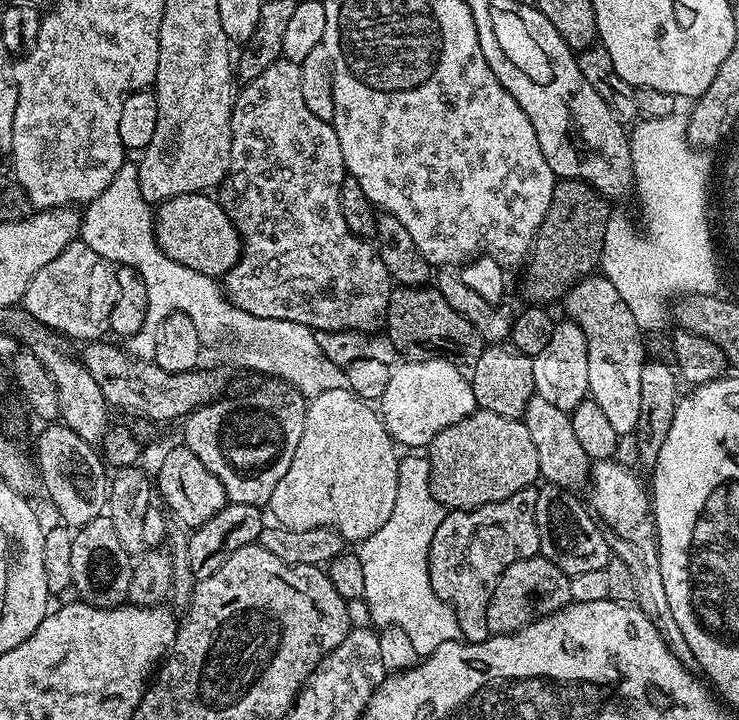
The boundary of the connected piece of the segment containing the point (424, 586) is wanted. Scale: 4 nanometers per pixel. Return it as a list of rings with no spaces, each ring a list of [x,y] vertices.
[[[405,455],[398,466],[398,498],[394,498],[394,510],[390,518],[386,518],[386,526],[363,540],[358,548],[362,575],[366,581],[363,603],[368,604],[368,616],[373,620],[371,623],[377,629],[396,623],[420,658],[429,656],[447,640],[461,639],[454,610],[442,602],[442,598],[434,594],[434,586],[430,586],[430,542],[434,538],[434,530],[438,530],[446,514],[434,494],[430,494],[431,477],[432,467],[427,455]]]

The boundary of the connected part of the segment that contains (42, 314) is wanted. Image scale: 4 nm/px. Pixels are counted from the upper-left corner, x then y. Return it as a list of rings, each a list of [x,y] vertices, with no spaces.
[[[73,242],[54,258],[54,262],[42,266],[38,274],[26,286],[22,306],[38,322],[54,328],[69,341],[96,342],[103,332],[109,331],[110,310],[118,302],[118,278],[116,268],[95,253],[83,242]]]

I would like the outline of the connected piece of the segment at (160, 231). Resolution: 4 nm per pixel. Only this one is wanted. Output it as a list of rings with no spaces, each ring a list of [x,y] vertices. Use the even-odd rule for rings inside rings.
[[[191,192],[164,201],[154,212],[156,240],[166,258],[174,258],[174,262],[190,266],[198,274],[223,278],[238,262],[242,245],[238,230],[219,199],[210,197],[203,192]]]

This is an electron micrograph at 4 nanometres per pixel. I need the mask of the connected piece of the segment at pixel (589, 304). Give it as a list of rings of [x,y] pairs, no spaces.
[[[589,274],[568,289],[562,305],[568,311],[567,319],[582,330],[588,347],[588,394],[602,409],[610,427],[619,436],[635,432],[638,426],[638,406],[642,398],[638,395],[644,353],[645,337],[635,322],[630,306],[622,300],[618,290],[603,274]]]

